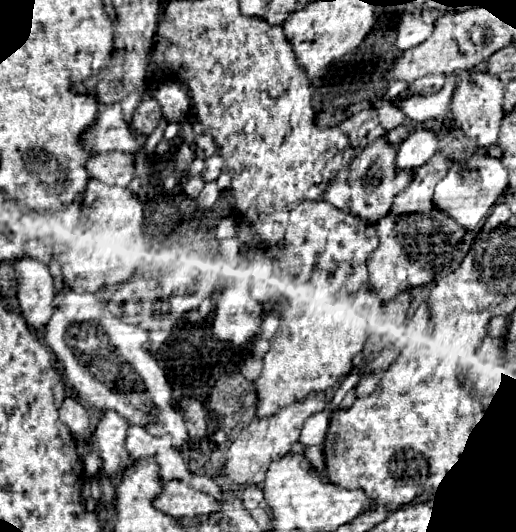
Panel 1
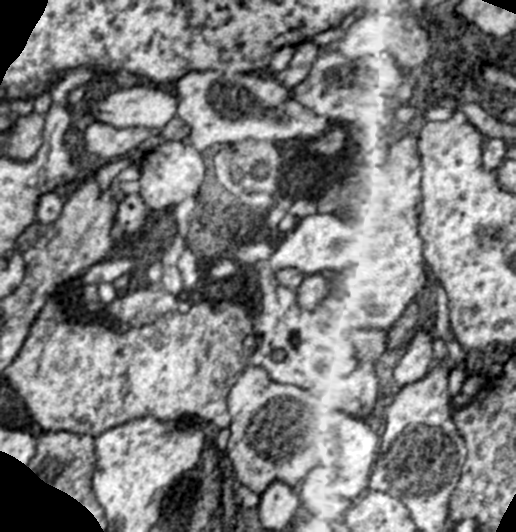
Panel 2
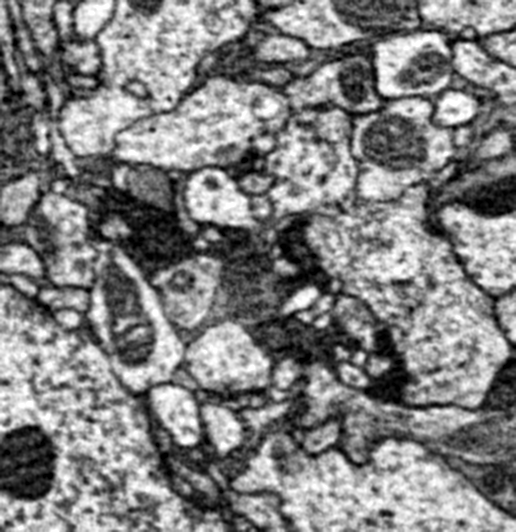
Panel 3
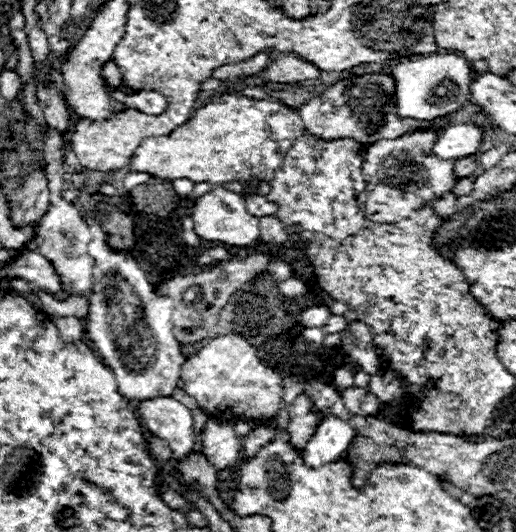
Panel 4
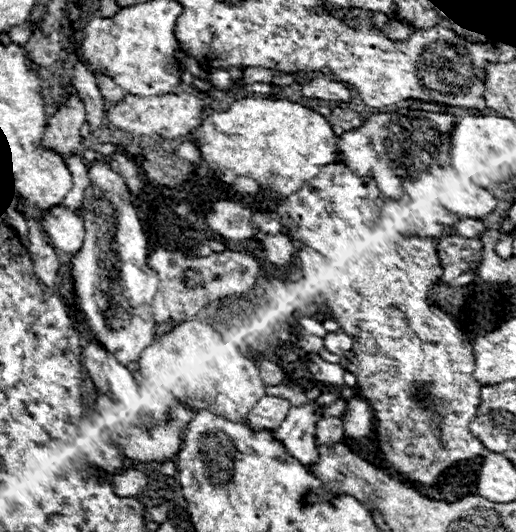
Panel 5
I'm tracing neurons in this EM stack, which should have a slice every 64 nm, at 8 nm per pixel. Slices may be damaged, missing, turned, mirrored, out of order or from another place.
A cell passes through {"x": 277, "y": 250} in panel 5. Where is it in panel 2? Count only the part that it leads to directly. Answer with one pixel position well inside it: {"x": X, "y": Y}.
{"x": 290, "y": 278}

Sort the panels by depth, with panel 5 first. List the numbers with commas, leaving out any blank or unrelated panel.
5, 1, 4, 3, 2

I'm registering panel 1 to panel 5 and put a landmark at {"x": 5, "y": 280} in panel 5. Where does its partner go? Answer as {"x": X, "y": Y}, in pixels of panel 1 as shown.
{"x": 38, "y": 444}

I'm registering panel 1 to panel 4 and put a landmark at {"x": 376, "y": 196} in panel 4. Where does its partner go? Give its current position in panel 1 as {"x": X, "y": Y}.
{"x": 340, "y": 194}

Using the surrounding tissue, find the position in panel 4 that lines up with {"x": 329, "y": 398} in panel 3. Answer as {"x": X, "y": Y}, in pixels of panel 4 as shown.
{"x": 329, "y": 420}

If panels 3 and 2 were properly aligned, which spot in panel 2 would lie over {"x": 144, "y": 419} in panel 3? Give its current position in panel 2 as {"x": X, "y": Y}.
{"x": 158, "y": 73}

